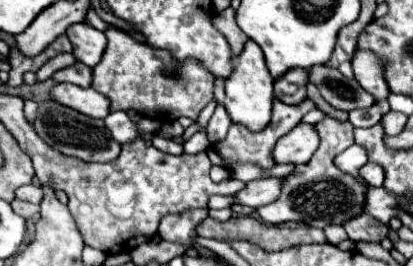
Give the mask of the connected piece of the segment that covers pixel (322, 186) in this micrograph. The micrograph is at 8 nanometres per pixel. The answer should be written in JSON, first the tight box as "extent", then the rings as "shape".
{"extent":[261,118,365,228],"shape":[[[325,118],[323,122],[315,124],[317,130],[319,130],[319,138],[321,138],[321,144],[317,148],[317,152],[311,156],[311,160],[307,164],[301,164],[301,166],[295,166],[293,174],[287,176],[287,182],[283,186],[283,194],[279,196],[279,200],[275,200],[273,204],[267,204],[261,208],[261,220],[267,222],[267,224],[283,224],[283,222],[307,222],[309,226],[313,228],[325,228],[327,224],[341,224],[343,220],[355,216],[355,214],[361,214],[363,210],[363,198],[365,198],[365,188],[361,184],[357,184],[357,180],[345,172],[341,172],[335,164],[333,164],[333,158],[343,152],[345,148],[349,148],[355,140],[353,140],[353,126],[351,122],[339,122],[339,120],[333,120],[333,118]]]}

